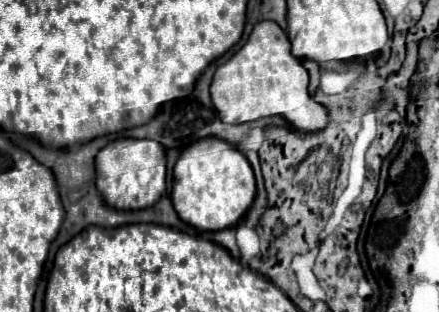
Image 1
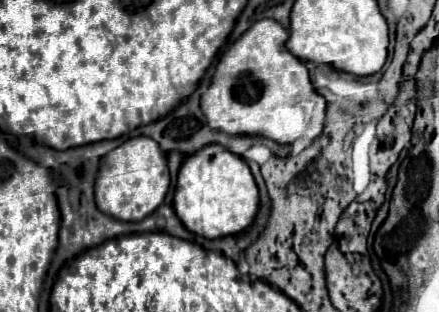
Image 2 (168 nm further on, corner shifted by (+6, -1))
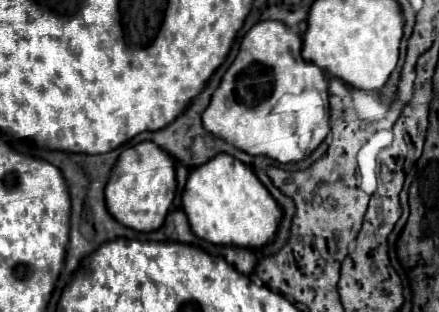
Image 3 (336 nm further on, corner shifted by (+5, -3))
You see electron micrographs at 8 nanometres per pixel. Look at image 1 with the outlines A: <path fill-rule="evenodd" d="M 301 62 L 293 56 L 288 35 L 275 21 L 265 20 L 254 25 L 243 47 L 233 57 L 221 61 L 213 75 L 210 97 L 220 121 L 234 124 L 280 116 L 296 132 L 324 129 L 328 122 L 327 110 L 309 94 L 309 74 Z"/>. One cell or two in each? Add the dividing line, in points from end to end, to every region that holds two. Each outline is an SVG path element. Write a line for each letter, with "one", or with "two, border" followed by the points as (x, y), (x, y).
A: one

